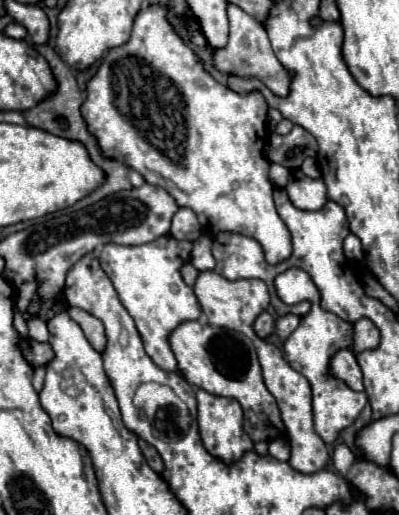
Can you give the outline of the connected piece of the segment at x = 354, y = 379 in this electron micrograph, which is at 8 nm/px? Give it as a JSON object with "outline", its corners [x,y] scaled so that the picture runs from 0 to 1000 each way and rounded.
{"outline":[[[850,680],[825,703],[825,726],[845,738],[860,738],[880,757],[910,761],[910,742],[905,742],[905,718],[895,711],[890,691],[875,680]]]}

